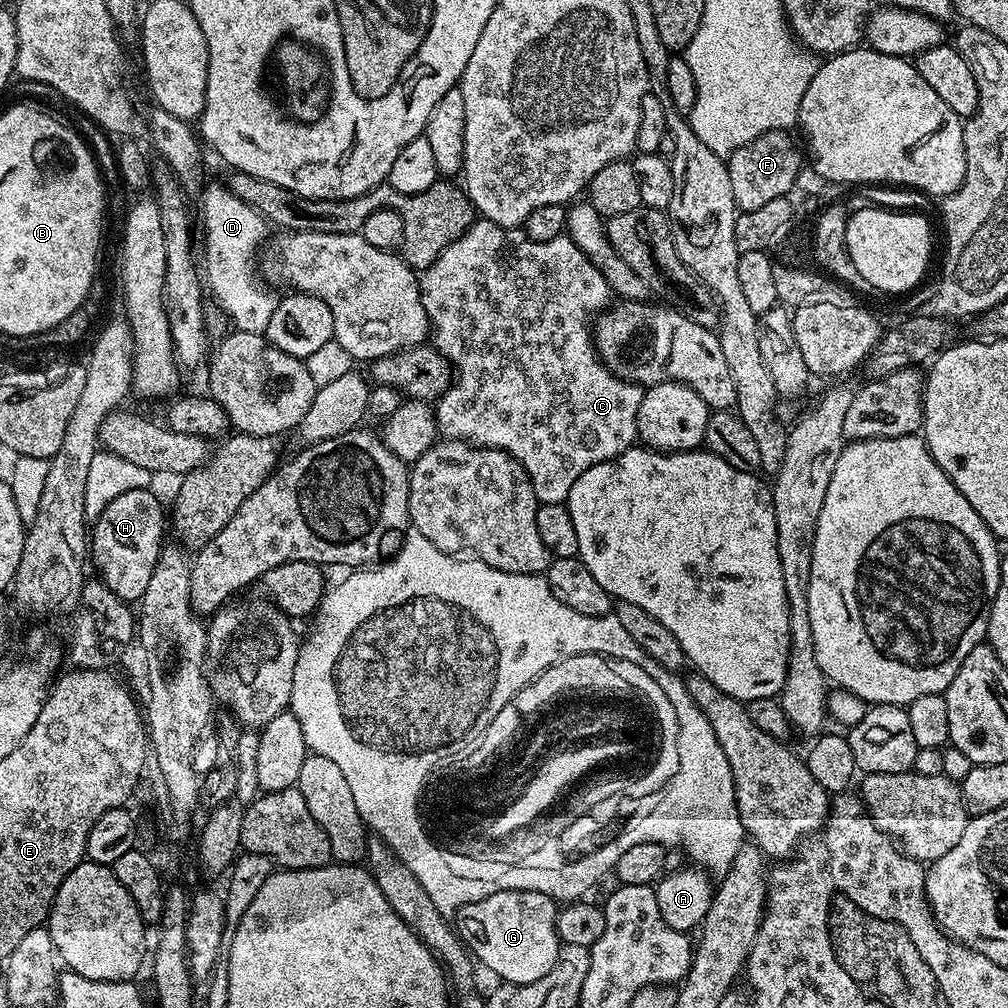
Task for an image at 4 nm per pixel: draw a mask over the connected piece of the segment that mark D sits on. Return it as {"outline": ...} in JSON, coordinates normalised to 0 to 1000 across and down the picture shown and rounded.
{"outline":[[[208,180],[200,187],[197,191],[198,197],[198,216],[200,218],[200,228],[202,230],[202,274],[207,291],[214,296],[217,303],[215,305],[225,313],[225,316],[237,328],[263,330],[268,319],[268,313],[274,307],[275,291],[271,291],[264,286],[252,272],[252,256],[258,240],[264,234],[266,228],[265,219],[258,214],[246,201],[240,200],[235,193],[225,187],[221,181]]]}

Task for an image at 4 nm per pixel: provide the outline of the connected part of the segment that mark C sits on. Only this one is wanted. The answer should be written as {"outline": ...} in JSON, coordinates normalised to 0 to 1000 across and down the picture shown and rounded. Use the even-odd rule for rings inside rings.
{"outline":[[[476,216],[469,220],[452,239],[442,244],[442,248],[435,252],[435,256],[426,266],[420,267],[416,280],[417,299],[425,313],[428,336],[432,345],[444,356],[450,370],[448,382],[431,401],[433,423],[438,434],[459,437],[460,439],[470,440],[474,444],[493,444],[506,449],[522,466],[536,500],[561,499],[569,478],[573,478],[573,474],[577,474],[577,470],[581,470],[585,462],[593,462],[597,458],[607,456],[632,439],[631,416],[633,403],[637,403],[639,385],[634,381],[627,381],[624,377],[613,375],[591,352],[589,329],[585,322],[592,312],[604,305],[605,287],[601,276],[590,266],[589,260],[581,256],[577,248],[573,248],[571,241],[563,232],[546,240],[530,240],[520,231],[519,225],[499,226]]]}

